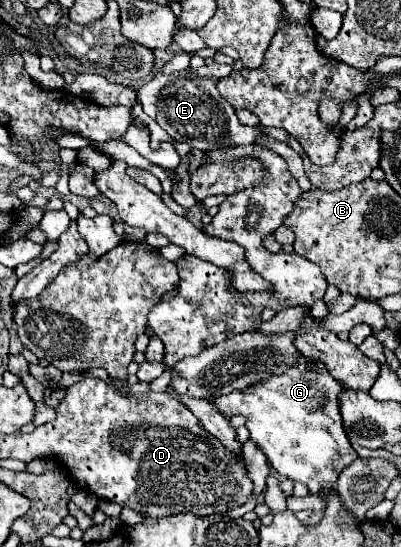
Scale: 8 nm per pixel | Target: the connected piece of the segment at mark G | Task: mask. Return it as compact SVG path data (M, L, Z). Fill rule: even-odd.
M297 352L297 364L283 374L259 380L245 390L235 390L213 400L213 406L231 418L241 414L247 418L251 440L269 458L269 464L285 478L307 484L311 494L321 488L335 488L339 472L357 458L343 428L339 412L339 394L345 390L339 380L333 380L321 360L303 358Z

